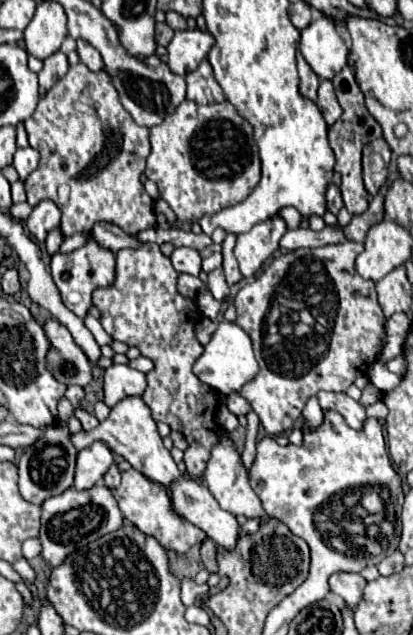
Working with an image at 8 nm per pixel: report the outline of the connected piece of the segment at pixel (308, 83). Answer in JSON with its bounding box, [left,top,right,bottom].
[296,53,320,103]

